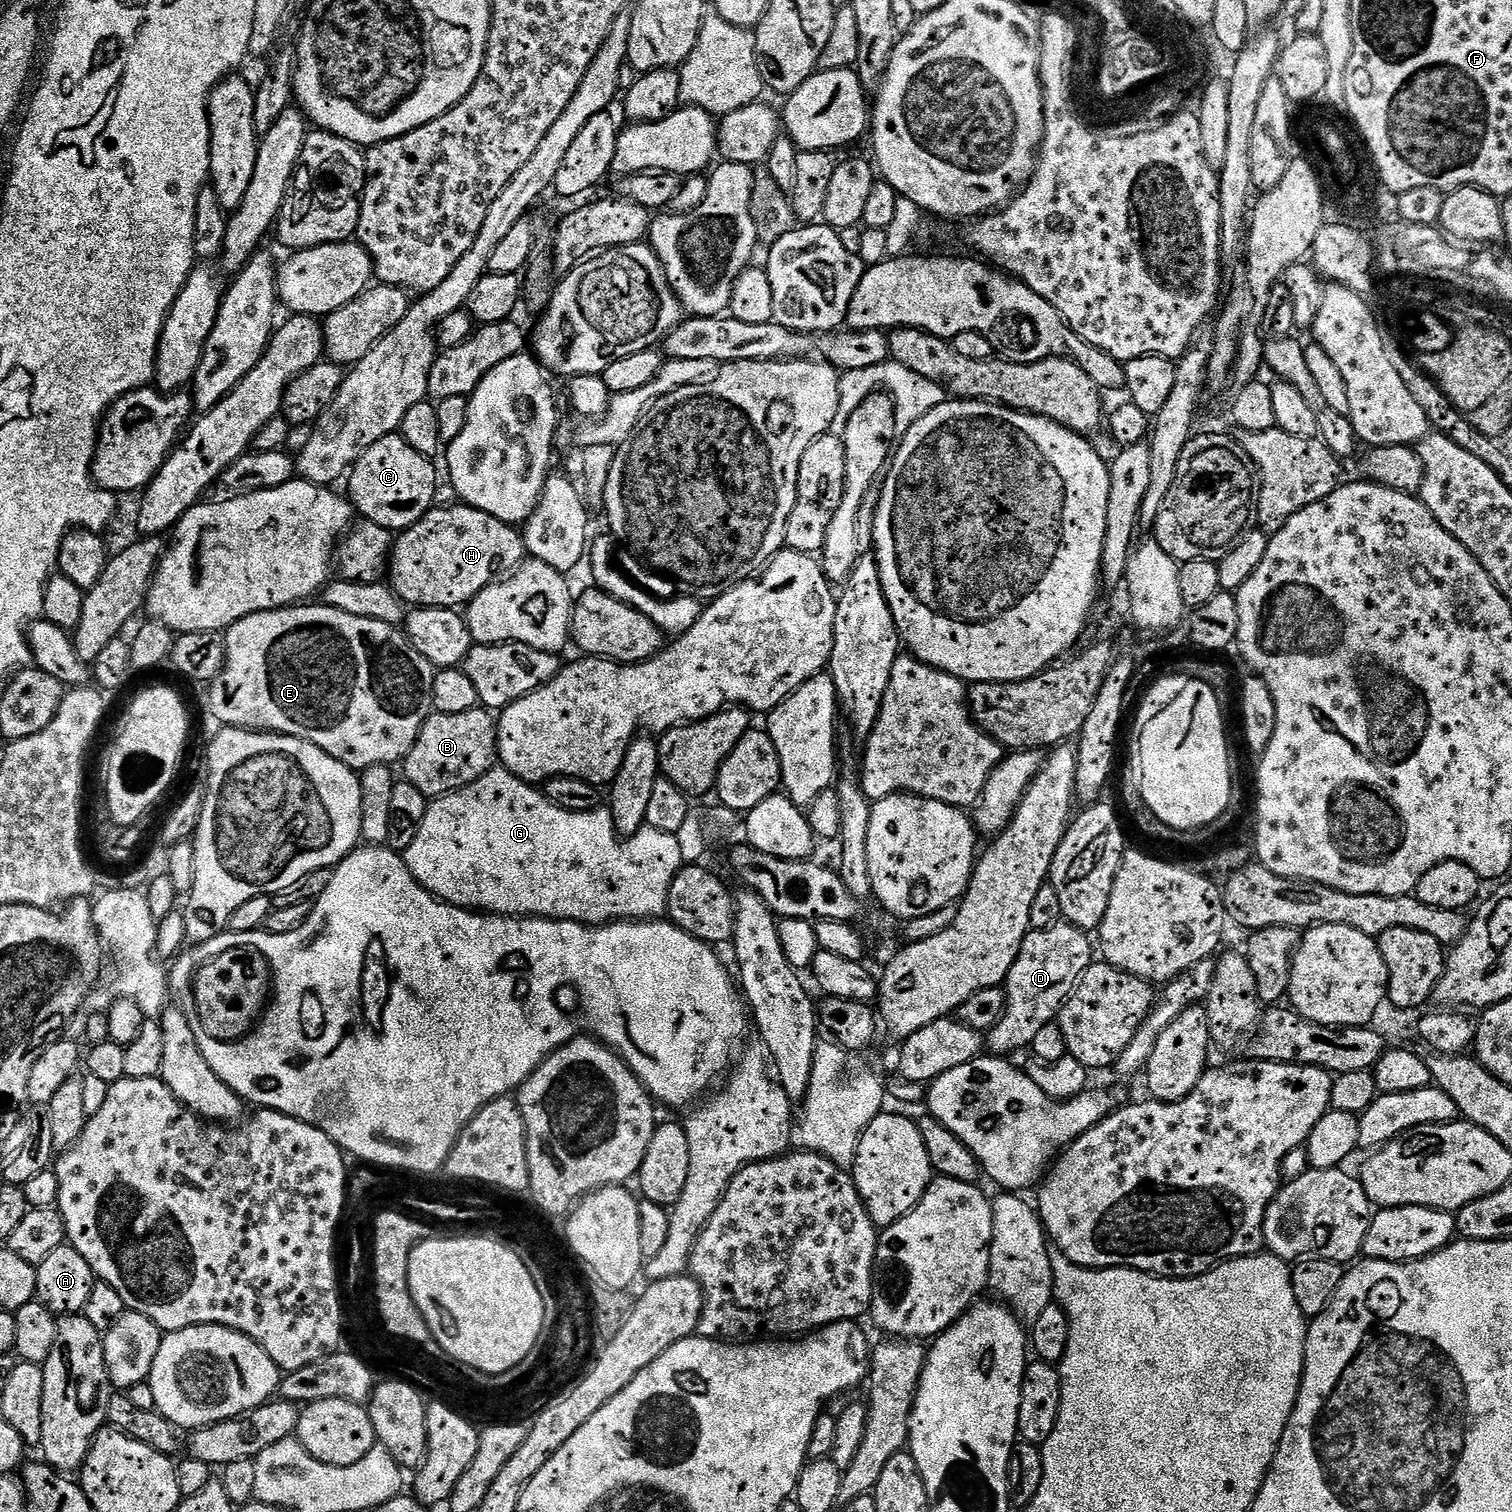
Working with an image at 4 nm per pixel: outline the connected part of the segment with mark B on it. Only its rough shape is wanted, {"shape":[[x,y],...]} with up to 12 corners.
{"shape":[[477,706],[433,711],[403,779],[429,798],[497,760],[496,720]]}

